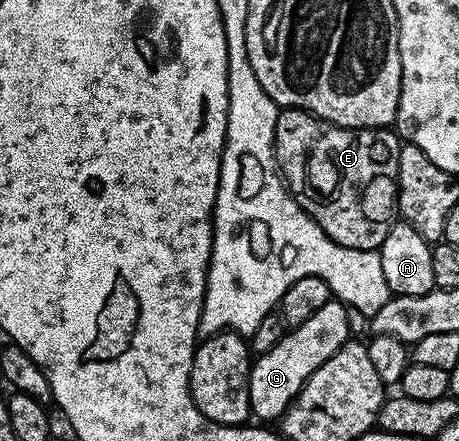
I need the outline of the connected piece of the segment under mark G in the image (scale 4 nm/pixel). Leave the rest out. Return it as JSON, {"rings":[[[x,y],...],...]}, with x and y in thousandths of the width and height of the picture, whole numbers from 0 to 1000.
{"rings":[[[736,680],[717,683],[708,698],[682,707],[682,717],[664,726],[664,735],[632,741],[595,789],[549,819],[542,907],[547,937],[558,950],[575,948],[564,952],[590,961],[614,948],[634,909],[673,862],[673,853],[682,853],[682,844],[691,844],[691,834],[699,834],[699,825],[708,825],[708,816],[717,816],[717,807],[725,807],[734,789],[756,778],[763,760],[756,755],[765,748],[756,732],[756,712],[760,714],[760,703],[749,687]]]}

